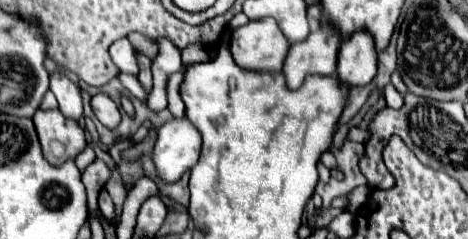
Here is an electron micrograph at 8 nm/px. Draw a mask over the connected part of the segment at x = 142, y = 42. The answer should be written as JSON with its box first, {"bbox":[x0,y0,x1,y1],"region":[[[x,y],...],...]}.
{"bbox":[128,33,158,59],"region":[[[130,33],[128,39],[130,39],[130,43],[132,43],[140,53],[144,53],[146,57],[150,57],[150,59],[156,57],[156,53],[158,53],[158,45],[156,45],[156,41],[146,39],[146,37],[140,35],[140,33]]]}

